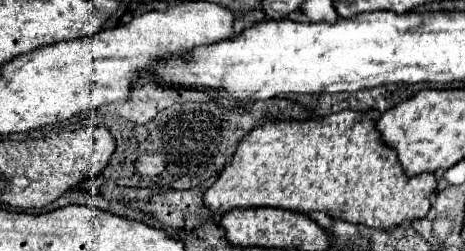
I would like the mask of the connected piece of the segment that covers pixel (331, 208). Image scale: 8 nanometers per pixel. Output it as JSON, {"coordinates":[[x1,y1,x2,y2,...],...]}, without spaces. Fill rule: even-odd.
{"coordinates":[[347,109,327,117,313,117,307,121,273,121,251,129,237,145,231,163,205,191,203,201,215,219,237,207,277,207,299,213,321,211,333,219,387,229,397,227,407,219,423,219,431,209,431,193,435,187,437,181,433,173,407,177,397,161,397,155,381,141,381,135,375,131,375,123,369,119,369,115]]}

